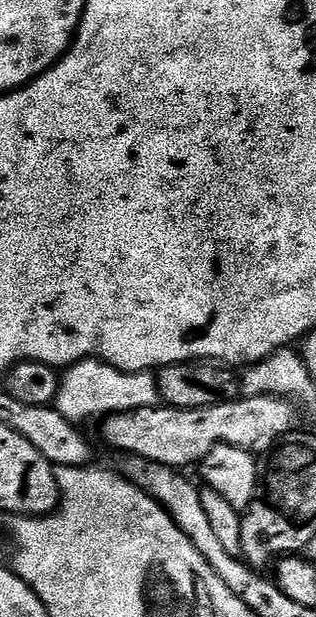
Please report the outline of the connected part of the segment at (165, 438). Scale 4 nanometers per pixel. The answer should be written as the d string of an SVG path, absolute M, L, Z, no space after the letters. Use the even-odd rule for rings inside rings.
M256 393L256 398L240 396L233 402L217 404L213 408L178 410L176 406L160 404L137 408L120 414L108 414L102 419L103 438L123 456L144 458L162 466L187 468L202 463L209 452L218 446L245 448L259 456L296 429L296 407L290 401Z

